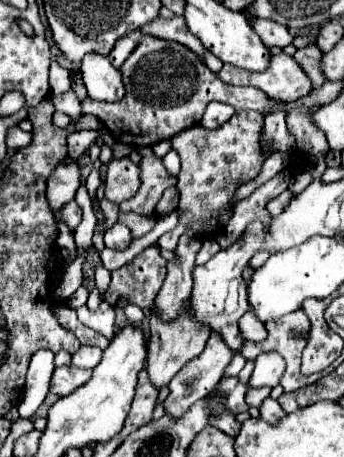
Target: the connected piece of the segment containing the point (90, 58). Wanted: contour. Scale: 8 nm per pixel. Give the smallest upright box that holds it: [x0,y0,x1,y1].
[81,53,123,103]

